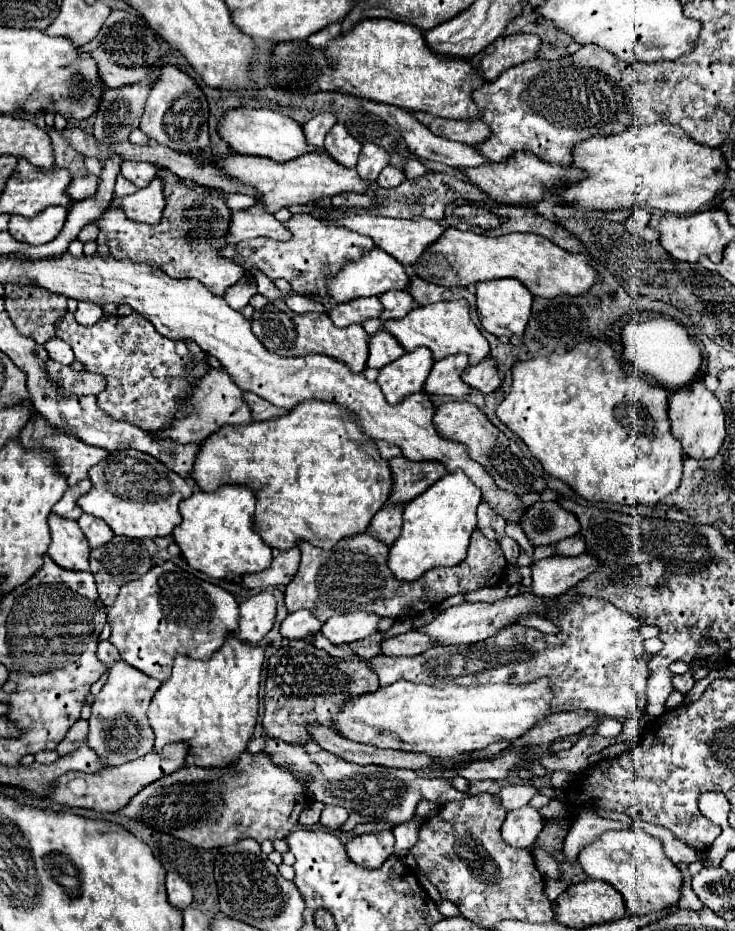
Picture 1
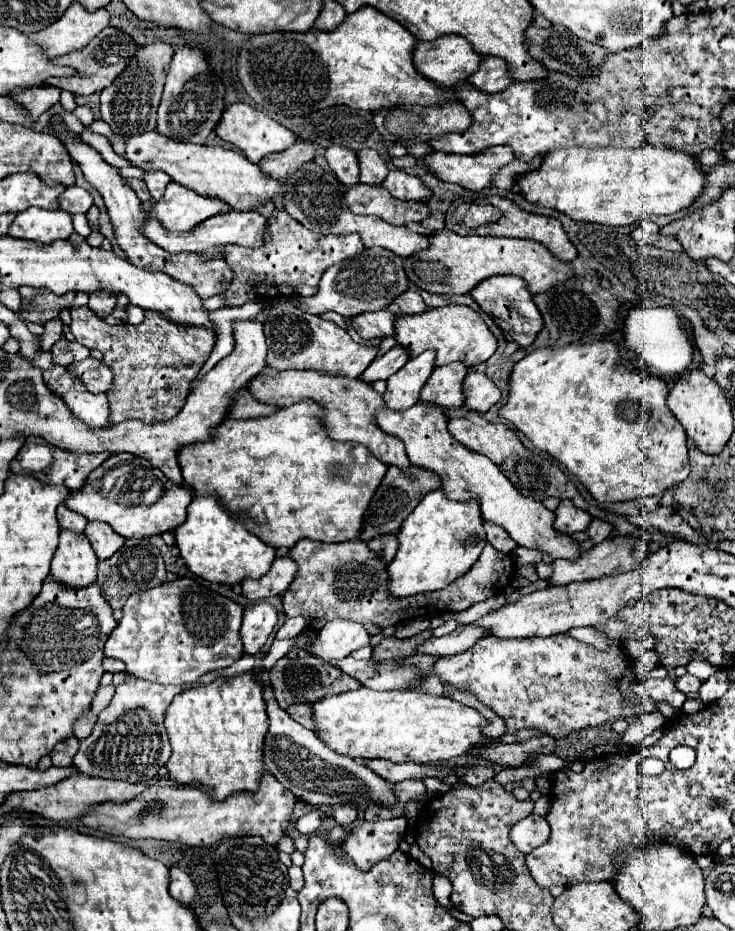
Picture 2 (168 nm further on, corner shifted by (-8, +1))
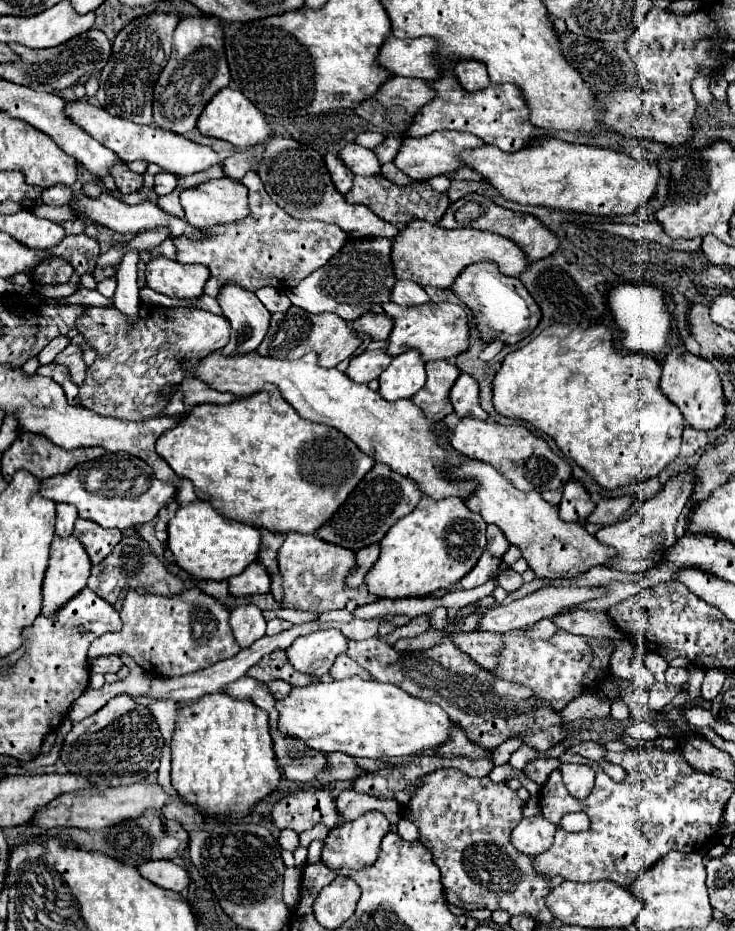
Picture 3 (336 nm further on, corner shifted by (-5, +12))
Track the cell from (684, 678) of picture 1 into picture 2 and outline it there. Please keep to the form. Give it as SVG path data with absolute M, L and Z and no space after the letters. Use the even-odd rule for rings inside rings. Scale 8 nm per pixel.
M682 675L682 677L678 677L676 681L674 681L674 687L678 689L678 691L682 691L682 693L696 693L698 689L700 689L700 681L696 679L696 677L692 677L692 675Z

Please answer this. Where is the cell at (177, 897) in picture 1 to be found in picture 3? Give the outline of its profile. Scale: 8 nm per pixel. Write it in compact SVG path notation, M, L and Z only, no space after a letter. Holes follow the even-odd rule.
M149 860L139 866L139 872L153 884L167 888L167 890L181 892L183 888L189 886L189 876L187 876L185 868L177 866L171 860Z

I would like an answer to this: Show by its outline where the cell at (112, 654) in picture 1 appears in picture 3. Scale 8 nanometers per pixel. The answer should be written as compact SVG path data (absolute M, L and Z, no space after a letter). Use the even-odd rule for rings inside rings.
M99 656L89 662L91 672L107 674L107 672L117 672L121 668L121 658L119 656Z

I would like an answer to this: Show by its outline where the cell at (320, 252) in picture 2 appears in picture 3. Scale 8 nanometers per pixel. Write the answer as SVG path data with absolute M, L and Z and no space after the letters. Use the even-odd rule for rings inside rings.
M247 172L247 176L241 182L249 188L249 210L251 212L247 218L243 218L241 222L235 222L235 224L207 228L205 232L213 232L213 236L209 236L209 240L173 240L177 246L177 260L179 262L182 264L203 264L211 270L211 276L205 284L205 294L217 298L225 284L237 284L249 292L255 292L261 286L273 286L279 289L283 286L286 289L293 288L305 276L309 276L313 270L323 266L345 244L347 234L341 228L337 228L335 224L325 224L325 222L317 222L317 220L297 220L297 218L289 216L281 206L277 206L271 200L271 196L265 192L265 186L255 172Z

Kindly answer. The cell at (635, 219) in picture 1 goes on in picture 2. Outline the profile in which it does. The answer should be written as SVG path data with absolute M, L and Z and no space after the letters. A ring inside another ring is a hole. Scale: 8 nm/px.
M650 219L642 221L638 229L632 231L632 237L636 239L636 243L640 245L654 245L654 247L662 247L662 249L670 249L670 251L680 251L680 243L678 241L670 241L670 237L662 237L660 235L660 227L656 223L652 223Z

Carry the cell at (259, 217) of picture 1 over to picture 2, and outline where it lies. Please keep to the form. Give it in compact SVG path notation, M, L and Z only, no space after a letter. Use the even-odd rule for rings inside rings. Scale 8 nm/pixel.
M230 211L226 215L216 215L200 223L196 229L186 231L186 233L176 233L168 231L160 223L156 223L156 217L150 215L144 221L144 235L146 239L152 239L158 247L162 247L168 253L202 253L204 249L216 247L216 245L244 245L244 247L260 247L264 243L264 229L266 229L266 219L254 211Z

